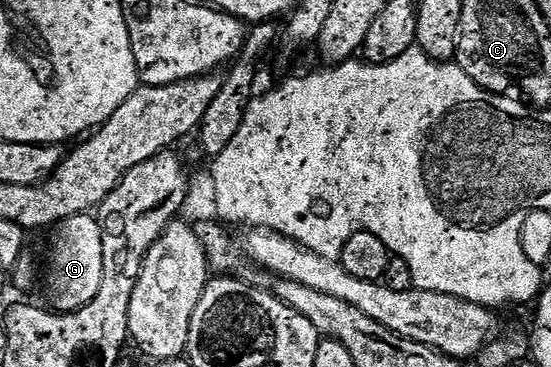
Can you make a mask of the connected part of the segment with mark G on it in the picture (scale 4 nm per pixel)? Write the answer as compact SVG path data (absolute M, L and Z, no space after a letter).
M81 213L59 221L53 233L50 270L46 273L46 289L50 292L51 301L49 304L59 313L74 313L92 303L92 299L96 299L96 291L100 291L100 275L104 271L104 247L100 239L98 218L90 213Z

